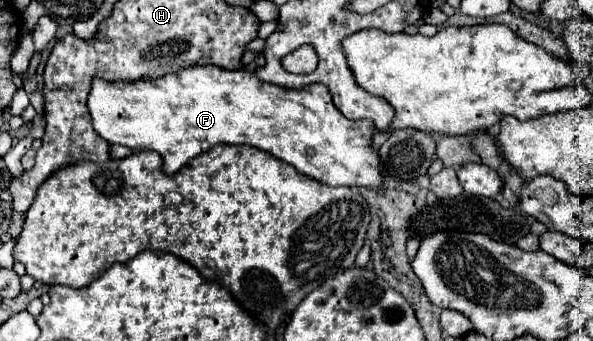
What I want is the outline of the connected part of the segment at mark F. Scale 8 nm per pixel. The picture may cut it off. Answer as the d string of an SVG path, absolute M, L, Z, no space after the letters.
M192 66L162 78L136 80L136 84L110 84L94 80L88 96L88 110L94 130L110 144L122 144L132 150L154 150L164 160L164 172L176 174L190 158L208 152L216 144L256 146L278 160L292 164L300 174L328 186L358 186L374 192L384 190L384 172L378 152L372 148L376 128L372 120L346 120L330 100L324 84L306 88L284 88L260 82L248 70L224 70L218 66Z

